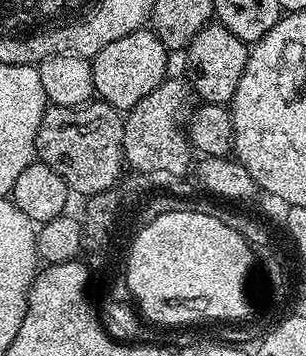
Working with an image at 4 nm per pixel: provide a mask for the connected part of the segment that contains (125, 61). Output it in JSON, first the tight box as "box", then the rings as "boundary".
{"box":[90,29,167,112],"boundary":[[[150,29],[133,31],[128,33],[128,37],[120,37],[120,41],[112,41],[112,45],[104,45],[104,49],[92,57],[90,64],[97,98],[118,112],[129,111],[144,101],[144,97],[148,97],[148,93],[152,93],[152,89],[156,89],[167,78],[166,58],[166,46]]]}

